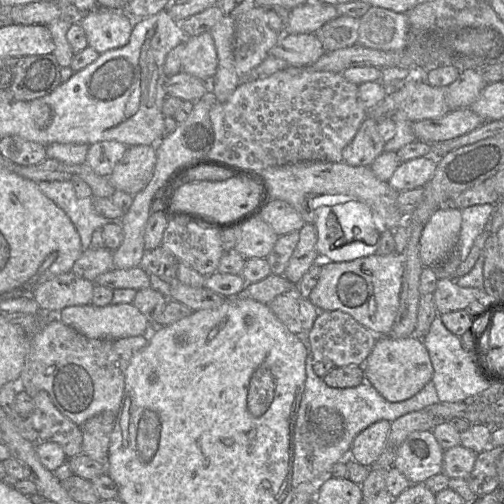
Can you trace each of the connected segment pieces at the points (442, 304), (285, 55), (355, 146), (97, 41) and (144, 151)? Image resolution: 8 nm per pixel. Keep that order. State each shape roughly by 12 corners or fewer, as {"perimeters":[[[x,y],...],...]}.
{"perimeters":[[[440,279],[433,292],[438,315],[484,300],[484,289]],[[314,33],[283,34],[270,50],[310,66],[325,50]],[[367,116],[343,149],[343,162],[370,166],[386,142]],[[97,6],[79,24],[102,54],[129,42],[134,19]],[[156,145],[130,146],[107,178],[134,196],[150,181]]]}

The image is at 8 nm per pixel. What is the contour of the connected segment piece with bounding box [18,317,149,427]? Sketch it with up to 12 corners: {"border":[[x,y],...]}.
{"border":[[51,318],[18,380],[79,427],[118,413],[148,334],[91,339]]}

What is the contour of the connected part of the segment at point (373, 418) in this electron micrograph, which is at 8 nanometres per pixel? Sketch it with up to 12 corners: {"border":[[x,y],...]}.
{"border":[[297,285],[308,350],[292,488],[319,483],[353,440],[440,401],[432,381],[401,402],[366,380],[329,387],[308,338],[319,311]]}

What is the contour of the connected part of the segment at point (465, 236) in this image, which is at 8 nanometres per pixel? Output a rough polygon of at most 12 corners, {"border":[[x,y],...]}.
{"border":[[493,204],[460,209],[457,253],[464,261],[475,239],[488,226]]}

